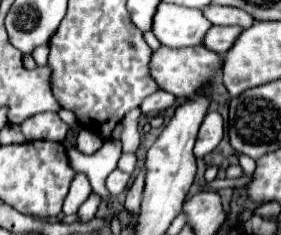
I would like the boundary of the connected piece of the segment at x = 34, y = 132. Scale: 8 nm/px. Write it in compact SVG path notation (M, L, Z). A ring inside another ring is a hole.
M38 113L32 115L30 119L26 119L22 125L22 135L26 137L26 141L36 141L36 139L44 139L44 141L64 141L66 133L68 133L68 125L58 117L58 113Z

